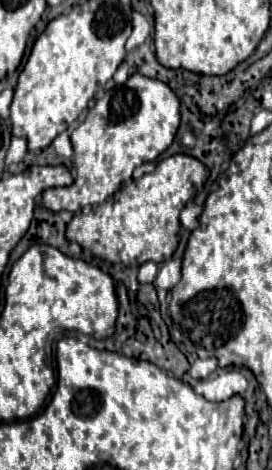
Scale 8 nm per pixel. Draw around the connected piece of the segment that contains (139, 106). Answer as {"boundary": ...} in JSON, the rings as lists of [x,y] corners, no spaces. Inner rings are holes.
{"boundary":[[[134,73],[122,87],[106,91],[88,111],[86,119],[70,133],[74,147],[76,179],[70,187],[46,189],[42,193],[48,211],[82,211],[88,205],[100,205],[124,183],[132,179],[132,171],[146,161],[156,161],[164,153],[180,125],[180,101],[174,91],[158,81]]]}

